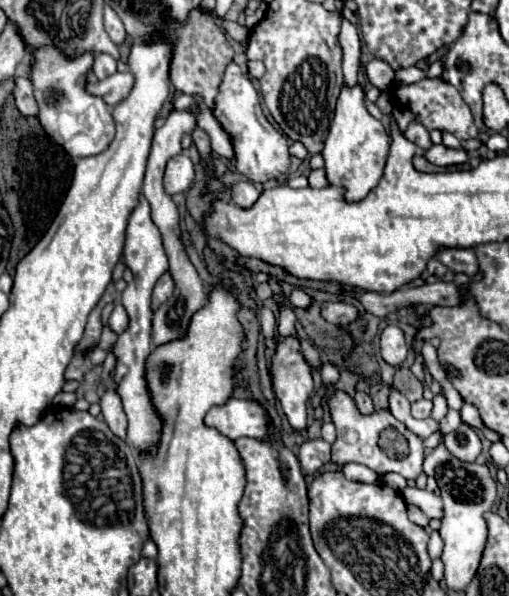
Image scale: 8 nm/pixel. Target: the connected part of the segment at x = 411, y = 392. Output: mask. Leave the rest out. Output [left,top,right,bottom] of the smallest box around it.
[392,369,424,403]

